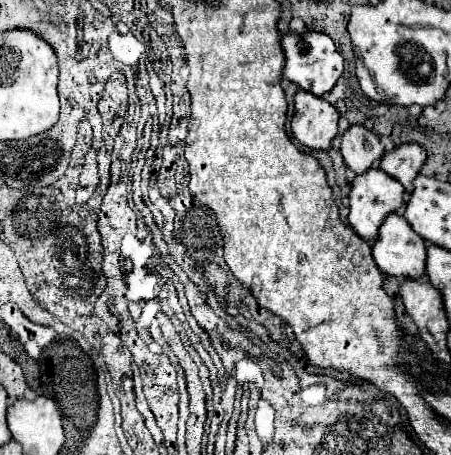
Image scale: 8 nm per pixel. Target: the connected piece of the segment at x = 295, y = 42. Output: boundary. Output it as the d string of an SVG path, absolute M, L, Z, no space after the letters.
M307 31L305 35L283 33L283 49L285 49L285 59L287 59L283 77L287 77L289 81L297 83L301 89L317 97L329 93L343 73L343 57L335 49L335 43L331 41L331 37L327 35L321 35L315 31Z

